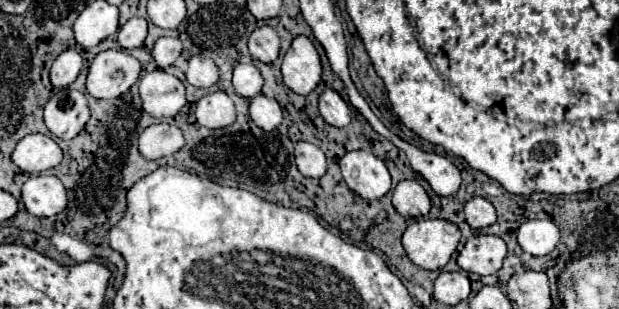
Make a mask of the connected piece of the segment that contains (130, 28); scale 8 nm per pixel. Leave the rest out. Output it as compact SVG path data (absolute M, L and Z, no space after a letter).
M132 17L118 29L118 43L122 49L136 49L142 47L146 35L148 35L146 19Z

